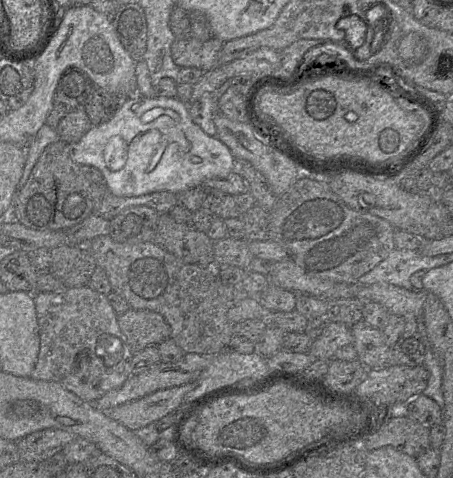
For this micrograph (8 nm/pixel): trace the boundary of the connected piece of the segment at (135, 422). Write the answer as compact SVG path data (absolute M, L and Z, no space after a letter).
M196 380L180 386L160 389L103 412L107 413L113 420L136 431L158 421L185 403L185 396L195 387Z

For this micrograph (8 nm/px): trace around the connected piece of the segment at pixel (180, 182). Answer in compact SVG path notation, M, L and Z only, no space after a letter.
M139 94L124 98L119 110L109 121L92 126L76 144L72 145L71 158L79 165L89 165L99 169L104 176L104 184L116 196L140 196L157 191L170 191L179 194L193 187L202 187L203 182L208 179L224 177L237 170L237 160L229 147L218 137L209 136L200 126L193 122L189 113L189 104L183 103L177 97L144 97Z

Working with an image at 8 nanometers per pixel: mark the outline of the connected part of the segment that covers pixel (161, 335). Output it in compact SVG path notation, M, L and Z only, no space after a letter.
M129 309L118 316L118 324L133 353L139 352L150 345L159 345L171 337L171 328L165 318L161 314L150 310Z

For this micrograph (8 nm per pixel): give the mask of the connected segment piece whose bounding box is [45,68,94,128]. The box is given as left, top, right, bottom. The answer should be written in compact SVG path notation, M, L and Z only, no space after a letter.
M78 68L66 69L57 84L52 109L45 124L56 128L60 120L78 106L84 106L93 87L89 76Z

